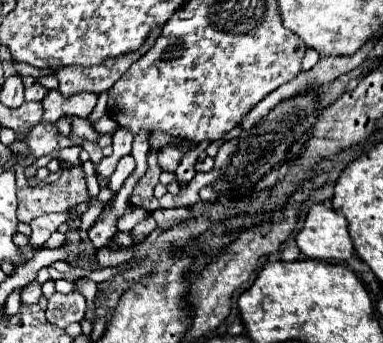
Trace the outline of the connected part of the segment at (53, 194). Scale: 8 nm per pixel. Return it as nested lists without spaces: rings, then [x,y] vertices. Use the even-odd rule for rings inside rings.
[[[62,163],[58,181],[42,187],[30,187],[24,173],[16,169],[18,185],[18,221],[30,223],[48,213],[64,212],[77,204],[90,201],[84,185],[84,171],[72,163]]]

